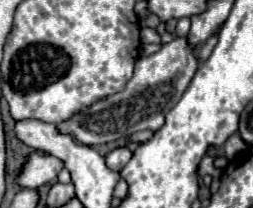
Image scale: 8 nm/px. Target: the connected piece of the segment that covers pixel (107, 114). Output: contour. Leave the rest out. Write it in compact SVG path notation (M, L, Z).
M174 38L150 56L140 56L134 66L134 76L126 84L126 88L118 94L98 100L86 112L74 114L66 122L56 124L58 132L70 134L76 142L84 146L100 146L106 142L116 142L128 138L138 130L158 130L164 126L164 116L178 104L186 86L190 84L194 72L198 68L198 60L188 46L186 38Z

